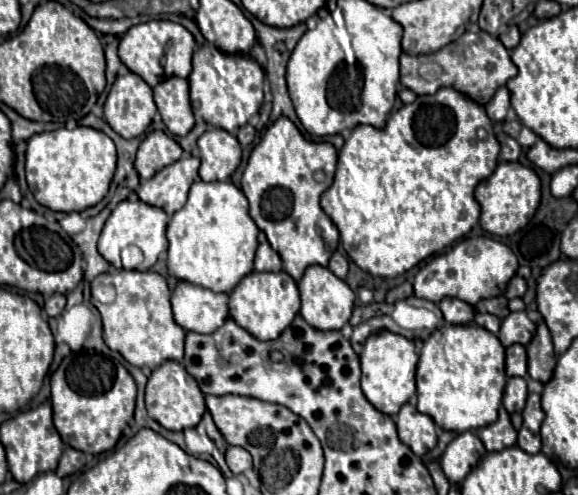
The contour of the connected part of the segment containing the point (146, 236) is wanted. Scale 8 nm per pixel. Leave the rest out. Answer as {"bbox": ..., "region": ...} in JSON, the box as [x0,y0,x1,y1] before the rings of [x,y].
{"bbox":[97,201,167,271],"region":[[[121,201],[115,211],[109,215],[101,235],[99,235],[99,243],[97,243],[97,249],[99,253],[103,255],[103,259],[107,259],[115,269],[121,269],[121,249],[127,247],[127,245],[137,245],[145,259],[141,263],[141,271],[147,271],[163,251],[167,251],[167,237],[165,237],[165,227],[167,227],[167,213],[163,209],[157,209],[157,207],[151,207],[143,201]]]}

